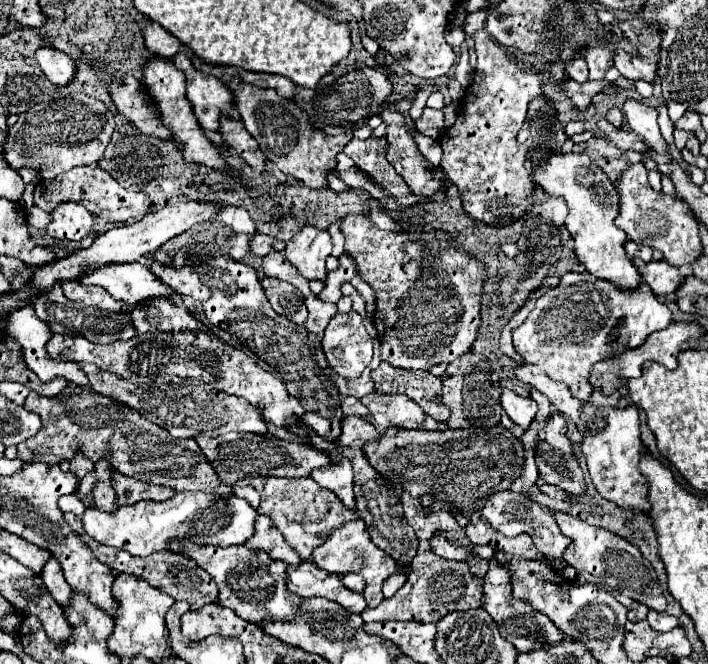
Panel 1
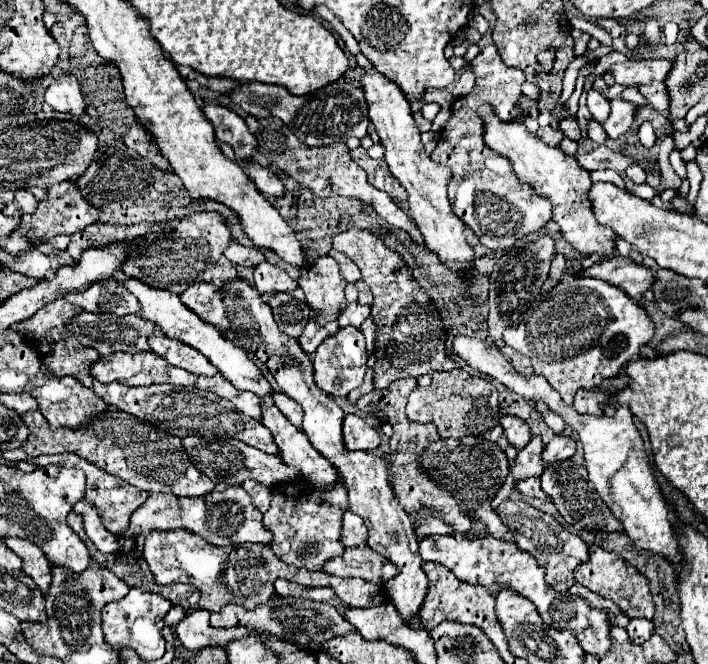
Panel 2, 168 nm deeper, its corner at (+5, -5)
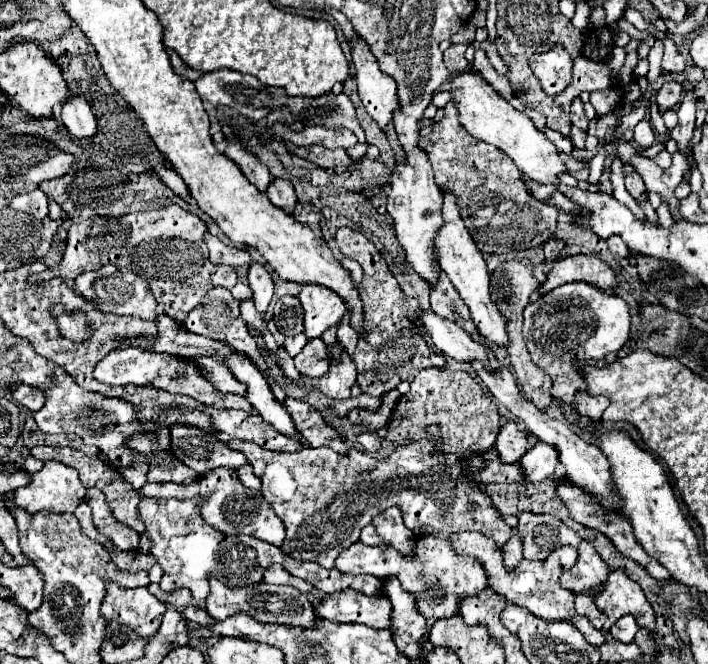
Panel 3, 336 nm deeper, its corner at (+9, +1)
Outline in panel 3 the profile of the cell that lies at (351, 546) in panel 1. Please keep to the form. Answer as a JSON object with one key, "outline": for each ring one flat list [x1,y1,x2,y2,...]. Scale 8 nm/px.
{"outline":[[421,536,419,544,415,546,415,556,405,558,391,546,365,546,361,542,351,544,339,558,335,560,335,568,345,574,373,574,379,578,397,576,403,588,417,598,417,610,425,618,449,618,457,612,457,604,465,596,479,594,487,588,485,570,479,560,471,556,459,556,451,550,449,542,437,536]]}

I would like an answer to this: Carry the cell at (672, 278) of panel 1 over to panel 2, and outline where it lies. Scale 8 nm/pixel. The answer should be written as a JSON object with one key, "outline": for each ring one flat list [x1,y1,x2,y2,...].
{"outline":[[623,256,597,262,587,270,577,270,575,276,589,276,589,278,605,280,621,288,633,300,641,300,643,292,651,288,651,280,655,278,649,268,637,266,633,260,623,258]]}

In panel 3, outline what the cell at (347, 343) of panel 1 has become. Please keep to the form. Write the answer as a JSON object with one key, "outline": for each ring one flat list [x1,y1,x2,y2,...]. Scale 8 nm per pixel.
{"outline":[[341,348,341,358,337,362,329,358,329,370,317,380,317,388,329,398,349,398,355,378,355,360,345,348]]}

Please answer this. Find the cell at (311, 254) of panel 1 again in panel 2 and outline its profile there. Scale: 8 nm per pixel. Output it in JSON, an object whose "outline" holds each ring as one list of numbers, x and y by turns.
{"outline":[[319,256,307,272,297,280,299,288,305,292,305,300,315,312,315,320,319,326,333,322,339,318,341,310,347,306,345,286,339,264,331,256]]}

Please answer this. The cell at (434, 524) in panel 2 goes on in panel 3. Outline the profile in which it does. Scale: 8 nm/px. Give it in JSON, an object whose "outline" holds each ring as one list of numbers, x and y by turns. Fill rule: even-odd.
{"outline":[[229,440,231,448,241,450,249,464,253,466,255,476,261,478,263,498,271,504,277,518,285,524,287,536,283,540,281,550,301,562,317,562,323,568,333,568,335,558,349,548,353,542,359,540,359,532,363,526,371,522,373,516,383,512,389,506,401,506,405,526,415,536,439,536,447,538,453,532,465,532,475,530,485,534,487,538,495,540,501,548,507,538,511,536,511,528,503,522,499,510,493,508,487,494,483,494,475,482,471,482,467,476,461,476,461,466,447,466,445,474,439,474,437,462,431,458,431,442,417,440,409,442,405,446,399,446,391,456,385,460,377,460,357,448,351,448,347,454,335,454,331,448,303,448,297,452,273,452,263,450,261,446,255,446,251,442,243,440],[359,472,369,472,365,478,359,478]]}

